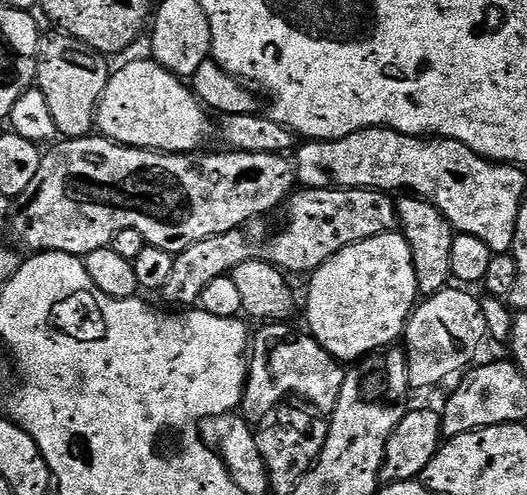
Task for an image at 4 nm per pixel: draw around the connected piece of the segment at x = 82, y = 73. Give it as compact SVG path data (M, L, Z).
M63 31L41 36L36 85L46 95L50 115L54 115L57 134L61 138L87 137L96 123L96 108L108 86L110 68L105 54L83 45L77 37L70 37Z

